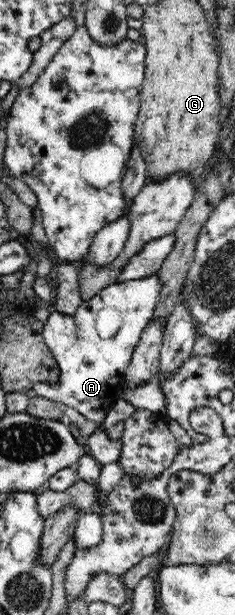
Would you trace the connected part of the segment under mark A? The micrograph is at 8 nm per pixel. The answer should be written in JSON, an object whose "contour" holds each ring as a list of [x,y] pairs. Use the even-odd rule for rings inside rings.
{"contour":[[[153,273],[144,277],[141,277],[137,280],[125,281],[121,283],[113,283],[112,285],[106,286],[104,289],[99,290],[97,294],[94,294],[90,299],[83,300],[81,306],[78,307],[77,312],[72,315],[66,315],[59,311],[54,311],[50,314],[48,321],[43,326],[43,338],[45,344],[49,347],[49,350],[52,352],[52,355],[55,357],[57,362],[57,367],[59,368],[59,378],[55,383],[45,383],[45,384],[36,384],[32,389],[37,393],[36,397],[42,397],[53,402],[61,403],[65,408],[73,408],[76,412],[79,412],[84,418],[87,418],[91,421],[100,423],[107,412],[111,410],[115,404],[115,401],[121,398],[123,386],[125,386],[126,375],[125,372],[130,366],[133,351],[136,349],[137,342],[140,339],[141,333],[143,332],[144,326],[153,319],[155,315],[155,308],[159,302],[159,296],[161,294],[161,286],[163,286],[163,281],[159,279],[158,273]]]}

